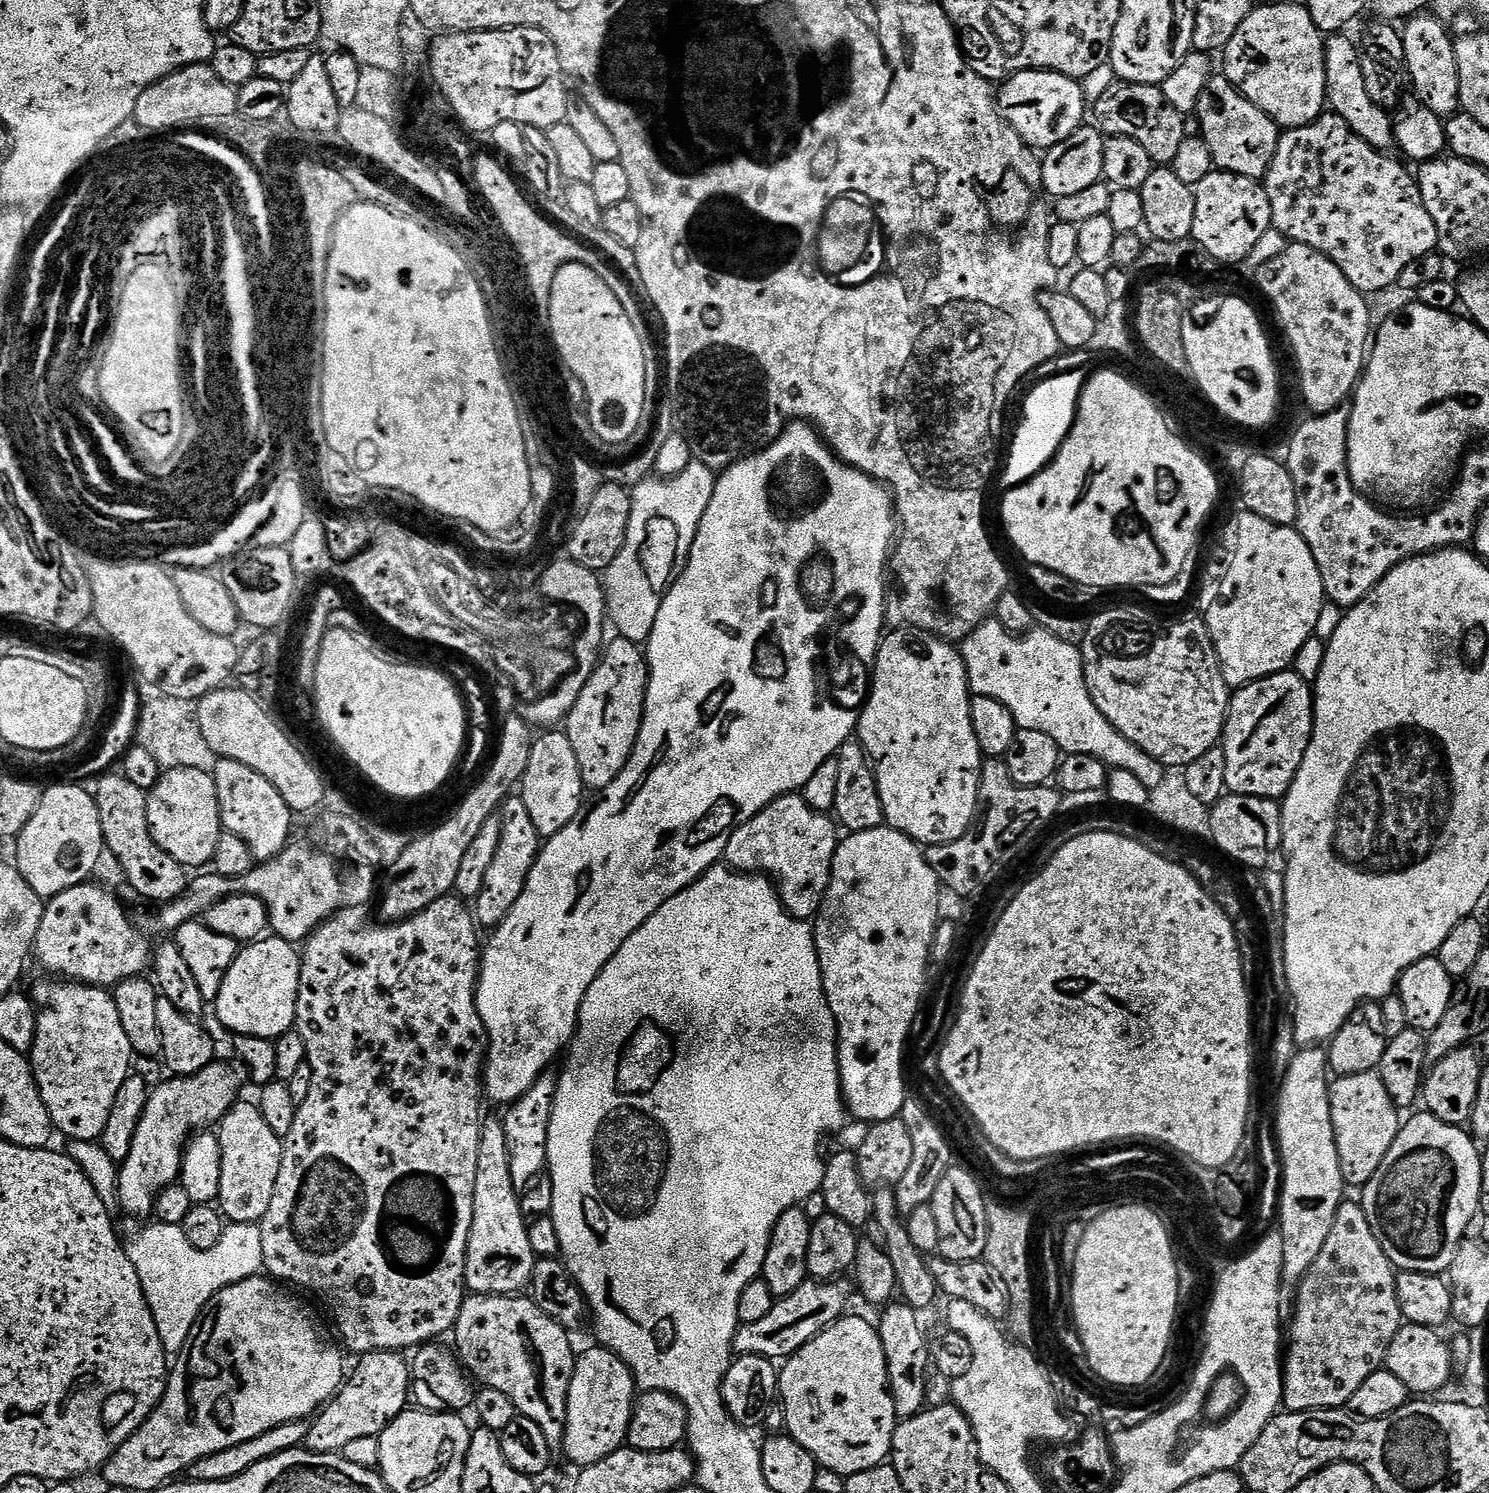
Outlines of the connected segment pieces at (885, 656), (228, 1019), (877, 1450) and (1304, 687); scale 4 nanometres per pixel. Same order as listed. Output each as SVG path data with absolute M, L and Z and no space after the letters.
M900 626L892 631L896 632L890 633L891 631L889 631L881 639L880 649L876 652L876 667L873 668L870 677L868 700L864 703L864 711L860 713L858 739L863 744L864 751L868 753L868 759L872 761L872 769L876 771L878 794L882 798L882 810L887 827L906 834L921 846L949 844L962 838L966 834L966 830L972 827L980 806L982 753L978 746L978 738L974 738L974 722L970 722L973 693L968 687L968 671L964 665L961 649L953 646L949 641L907 626Z
M275 934L245 943L222 978L222 990L214 1002L216 1016L236 1036L266 1038L273 1042L293 1031L298 1006L301 953L297 945Z
M845 1314L839 1320L835 1320L829 1328L824 1328L806 1346L802 1346L797 1352L783 1361L782 1367L778 1372L778 1400L784 1403L784 1424L787 1435L793 1440L797 1440L816 1460L821 1468L829 1468L836 1471L842 1477L850 1477L854 1474L862 1474L862 1470L877 1468L879 1464L885 1463L892 1454L892 1439L894 1430L898 1423L898 1417L894 1410L894 1398L892 1391L888 1388L888 1367L886 1366L886 1354L882 1350L880 1334L875 1323L863 1320L860 1316Z
M1294 670L1275 672L1272 676L1245 684L1231 693L1222 737L1222 747L1226 754L1226 789L1229 793L1274 801L1279 801L1288 793L1288 788L1302 766L1306 746L1310 746L1313 699L1313 685Z

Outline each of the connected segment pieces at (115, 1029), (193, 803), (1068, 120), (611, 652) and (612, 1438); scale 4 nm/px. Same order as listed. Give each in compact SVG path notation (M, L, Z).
M52 982L56 984L40 984L36 988L34 1000L37 1005L42 1006L36 1017L36 1042L32 1046L30 1053L32 1070L36 1078L36 1085L40 1091L42 1102L46 1106L48 1116L52 1119L53 1129L64 1136L68 1136L69 1141L90 1140L99 1141L102 1130L106 1126L106 1118L110 1118L110 1106L114 1106L114 1098L118 1098L118 1090L122 1090L122 1082L130 1074L128 1068L134 1061L134 1053L130 1046L130 1038L126 1038L126 1030L122 1030L122 1018L118 1018L118 1006L112 1001L112 992L100 986L89 986L79 982Z
M189 766L165 771L148 792L148 831L158 847L166 850L170 858L183 864L185 869L200 870L211 865L222 831L218 790L211 771L203 772Z
M1015 72L999 85L998 107L1005 124L1033 150L1047 150L1058 142L1066 142L1085 123L1086 101L1081 81L1061 72Z
M619 635L609 639L594 674L566 717L566 731L578 757L585 789L606 789L622 774L640 733L647 689L648 661L641 645Z
M595 1346L576 1357L576 1369L568 1391L568 1413L564 1423L565 1452L576 1466L602 1462L619 1448L625 1447L632 1406L638 1399L636 1379L632 1371L609 1348Z

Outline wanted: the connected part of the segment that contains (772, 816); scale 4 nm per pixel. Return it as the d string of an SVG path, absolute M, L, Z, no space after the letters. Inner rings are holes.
M803 795L779 796L757 816L733 830L723 859L733 869L771 878L788 913L798 920L811 921L820 911L830 886L838 843L836 832L838 828L833 817L814 811Z

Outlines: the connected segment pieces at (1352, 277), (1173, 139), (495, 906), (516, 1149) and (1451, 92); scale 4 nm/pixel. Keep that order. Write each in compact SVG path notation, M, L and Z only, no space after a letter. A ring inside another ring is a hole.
M1331 110L1312 124L1287 129L1280 137L1266 177L1272 227L1291 243L1305 244L1330 258L1359 292L1371 294L1391 284L1393 287L1410 262L1438 248L1434 218L1430 218L1422 202L1417 177L1408 173L1407 163L1399 164L1394 157L1362 142L1343 118Z
M1115 83L1108 84L1106 94L1102 94L1102 98L1098 98L1094 106L1095 127L1099 128L1105 137L1121 136L1139 142L1146 154L1150 154L1153 165L1171 165L1174 154L1178 154L1178 146L1182 146L1186 135L1185 113L1174 110L1174 106L1166 102L1163 87L1154 84Z
M512 794L505 799L502 805L502 819L504 821L502 838L498 838L498 850L494 854L494 862L490 865L486 882L482 882L482 890L474 901L477 925L485 930L497 928L506 918L506 914L510 914L514 902L518 902L526 886L530 870L535 866L542 847L542 837L538 834L538 830L534 830L534 821L530 818L526 806L520 801L519 795Z
M549 1066L524 1094L519 1096L503 1113L506 1130L506 1146L510 1150L510 1178L518 1190L525 1190L545 1171L548 1163L548 1135L550 1134L550 1114L556 1097L556 1087L560 1081L557 1069Z
M1417 14L1403 25L1402 35L1406 46L1406 62L1410 84L1416 87L1421 105L1441 118L1455 116L1461 111L1458 94L1458 62L1453 33L1448 33L1445 21L1432 14Z

